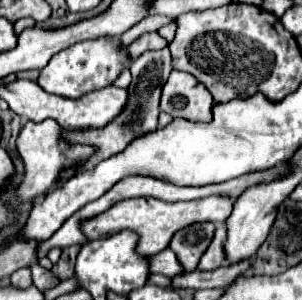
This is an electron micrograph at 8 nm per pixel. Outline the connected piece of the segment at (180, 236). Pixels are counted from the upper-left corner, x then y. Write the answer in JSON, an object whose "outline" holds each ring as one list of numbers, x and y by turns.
{"outline":[[201,222,201,224,191,224,173,234,169,248,177,254,177,260,185,270,197,268,197,258,201,258,205,246,209,246,213,230,215,230,213,222]]}

